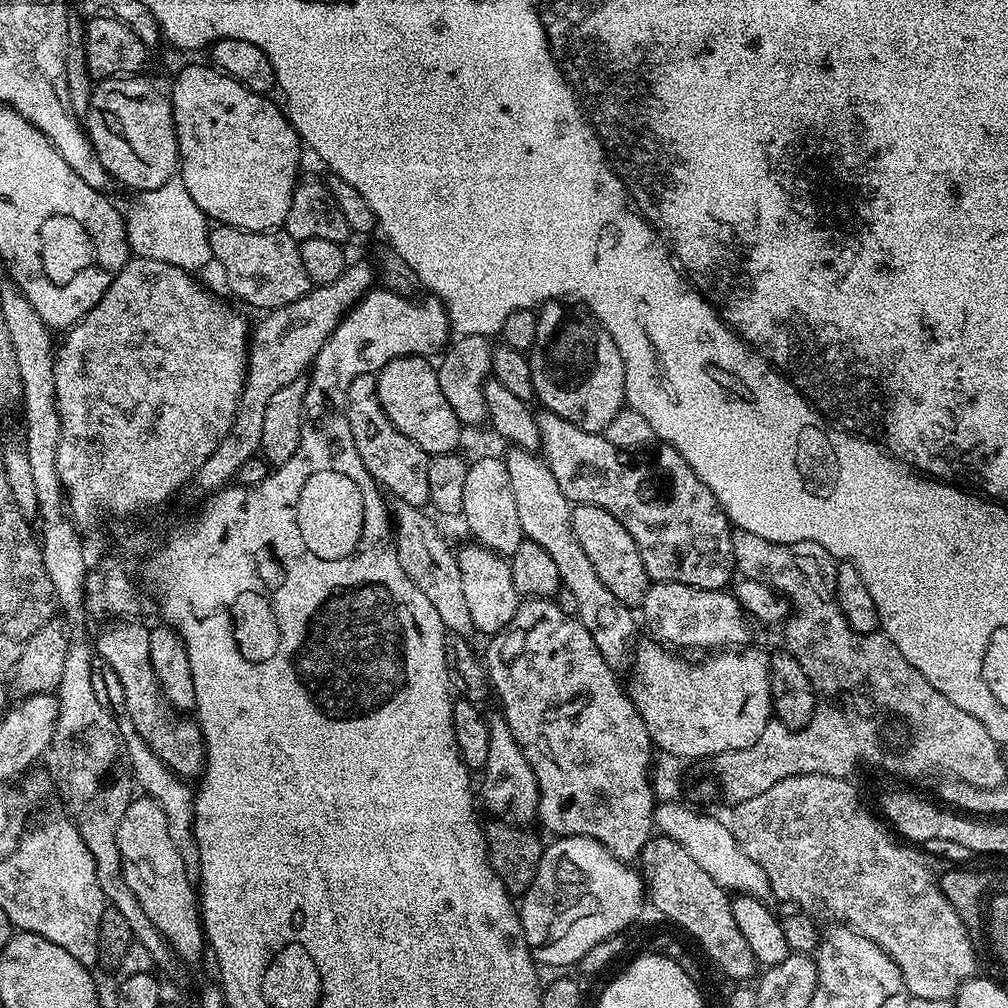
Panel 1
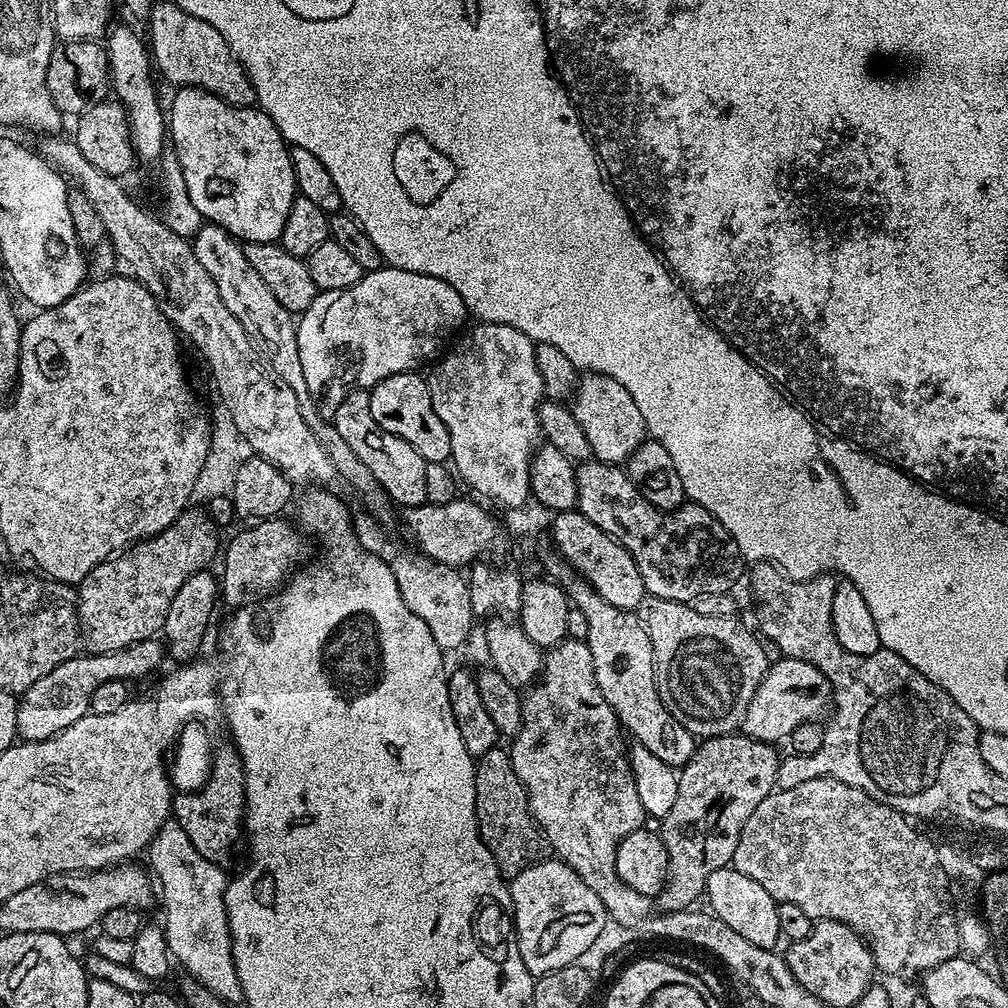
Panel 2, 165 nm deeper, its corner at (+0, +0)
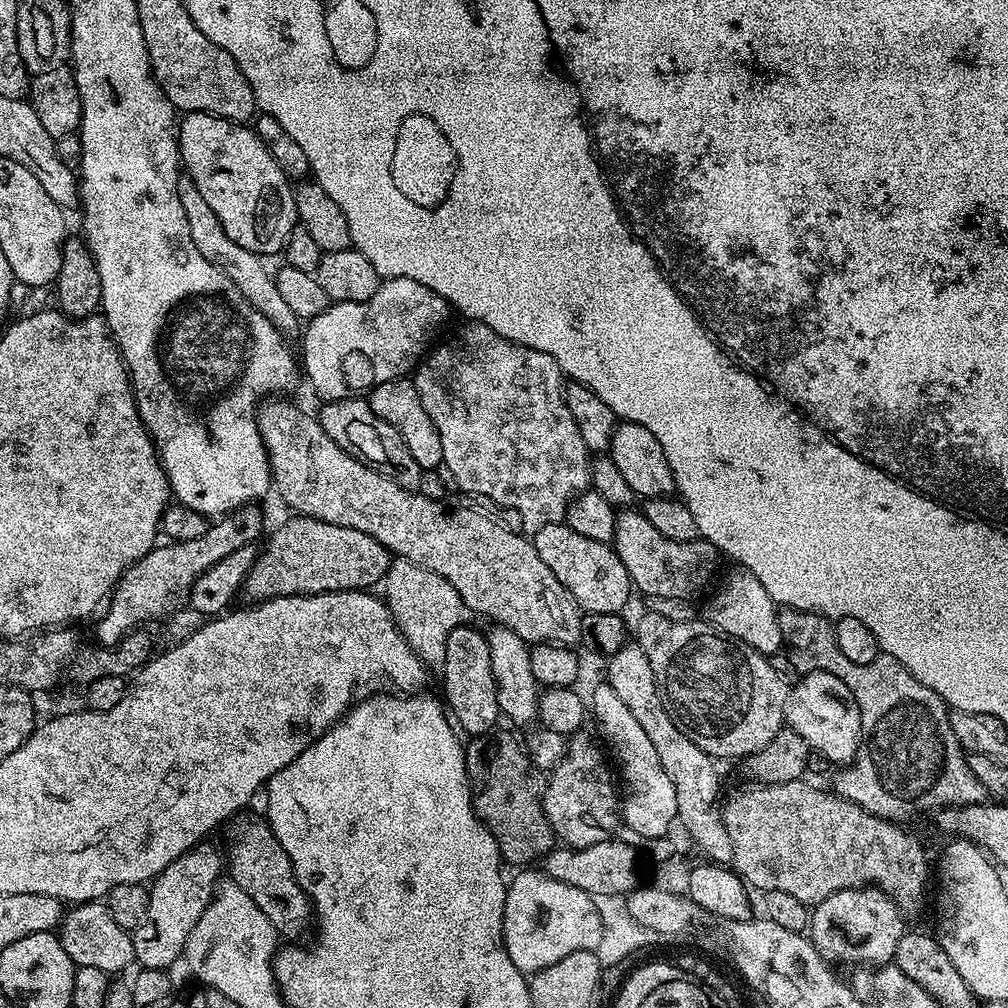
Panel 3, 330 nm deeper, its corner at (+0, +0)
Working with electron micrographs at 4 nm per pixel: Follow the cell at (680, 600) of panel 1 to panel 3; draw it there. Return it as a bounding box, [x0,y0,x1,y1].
[634,610,789,761]

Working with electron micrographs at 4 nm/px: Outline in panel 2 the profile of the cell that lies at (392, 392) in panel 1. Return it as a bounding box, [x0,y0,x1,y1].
[368,370,452,464]

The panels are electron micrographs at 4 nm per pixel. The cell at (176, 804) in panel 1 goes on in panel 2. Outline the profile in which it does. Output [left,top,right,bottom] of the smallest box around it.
[146,820,244,1006]

